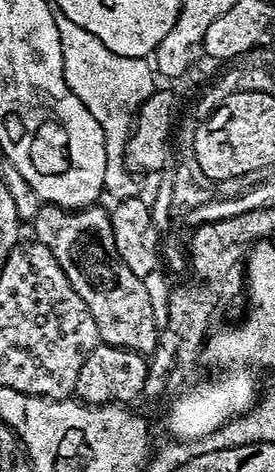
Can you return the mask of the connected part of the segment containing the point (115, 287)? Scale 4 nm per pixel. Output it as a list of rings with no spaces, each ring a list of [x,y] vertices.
[[[43,204],[32,222],[33,240],[56,255],[56,263],[60,263],[64,275],[68,275],[68,283],[72,283],[76,295],[84,299],[84,307],[88,307],[96,323],[101,344],[149,354],[156,347],[160,332],[159,322],[158,325],[154,322],[156,305],[150,301],[143,278],[132,275],[114,252],[109,212],[98,208],[73,210]]]

